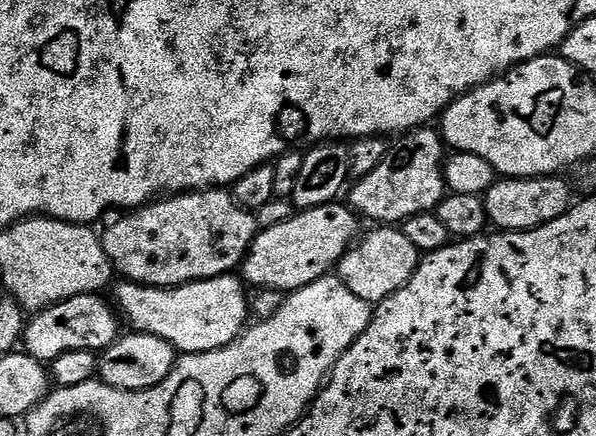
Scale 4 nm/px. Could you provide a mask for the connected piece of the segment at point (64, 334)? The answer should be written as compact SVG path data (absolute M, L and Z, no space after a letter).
M85 292L33 313L24 333L26 355L43 362L52 362L60 358L60 354L72 350L88 350L101 354L108 346L112 346L120 335L120 316L115 305L109 299L106 301L104 297L102 294Z

